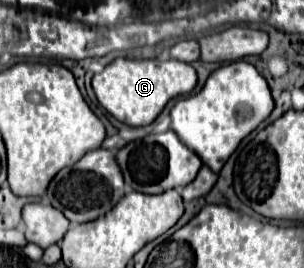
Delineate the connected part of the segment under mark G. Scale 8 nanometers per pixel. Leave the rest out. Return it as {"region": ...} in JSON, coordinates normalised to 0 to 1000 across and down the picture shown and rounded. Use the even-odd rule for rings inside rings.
{"region":[[[378,220],[359,235],[332,272],[306,287],[306,340],[319,354],[319,377],[398,459],[431,474],[497,466],[516,429],[536,414],[536,399],[589,362],[615,354],[648,317],[648,272],[628,243],[576,220]]]}

